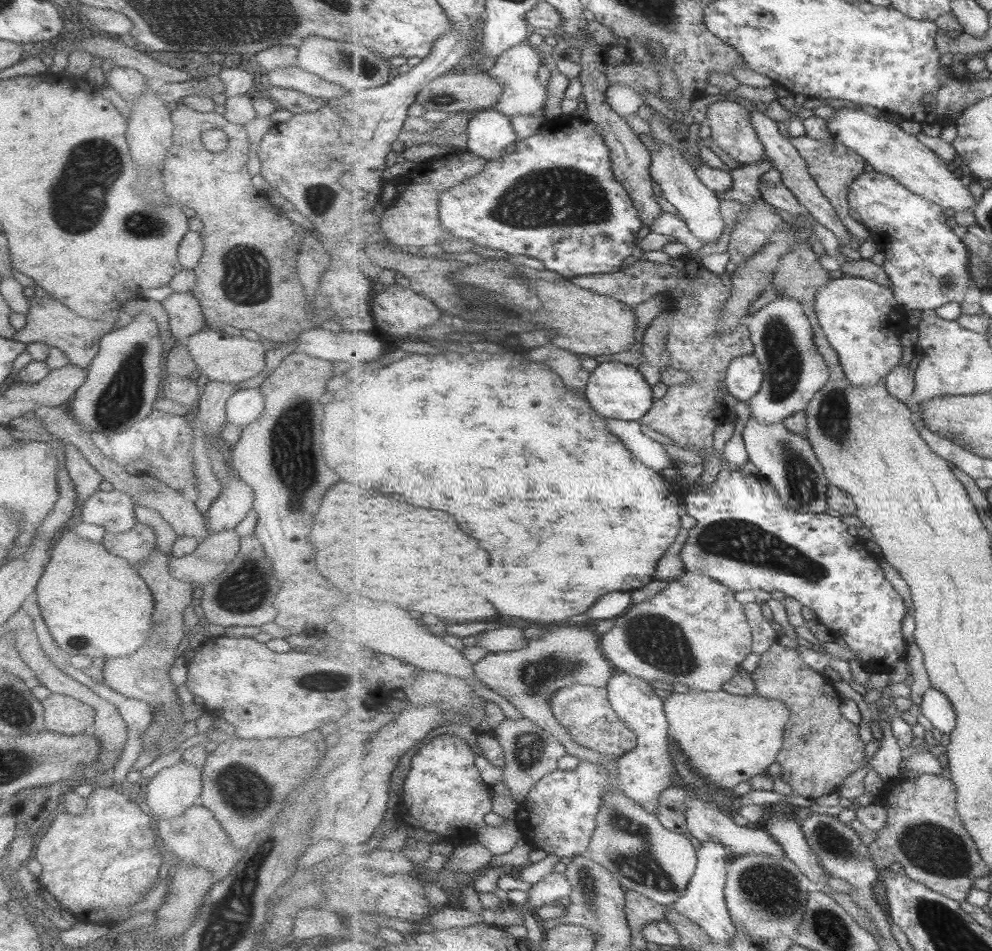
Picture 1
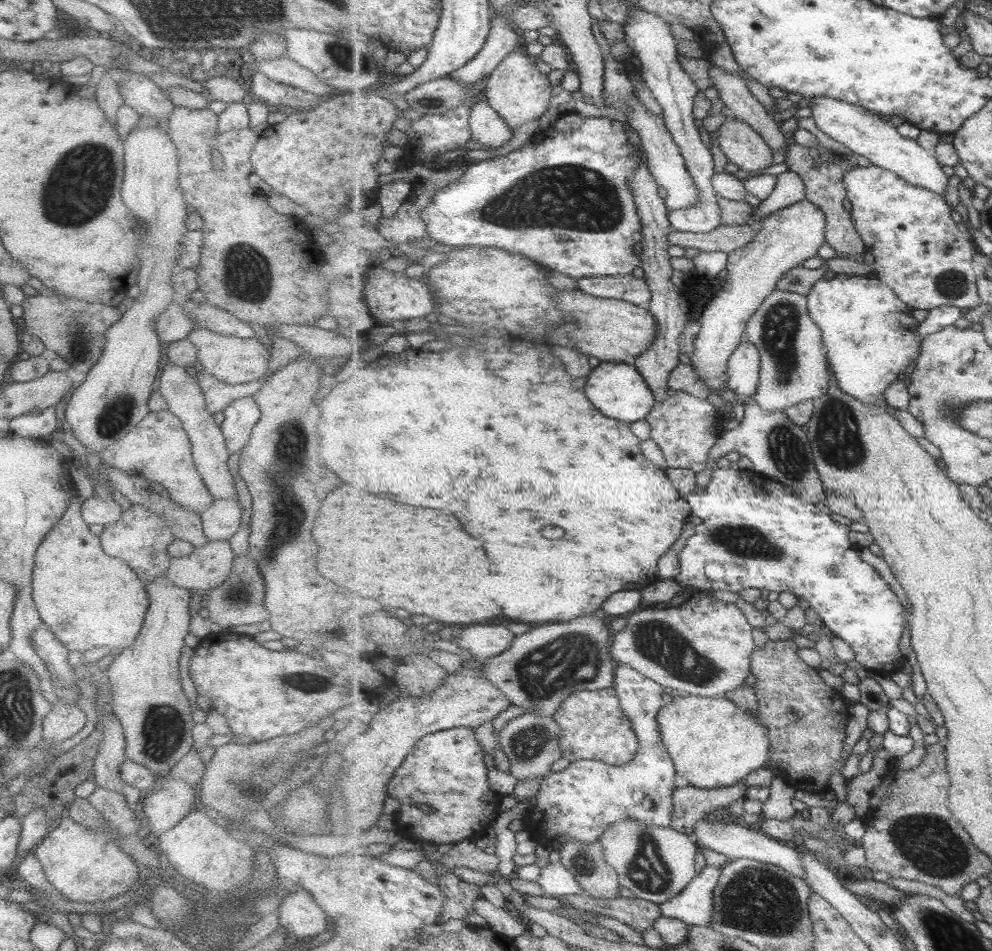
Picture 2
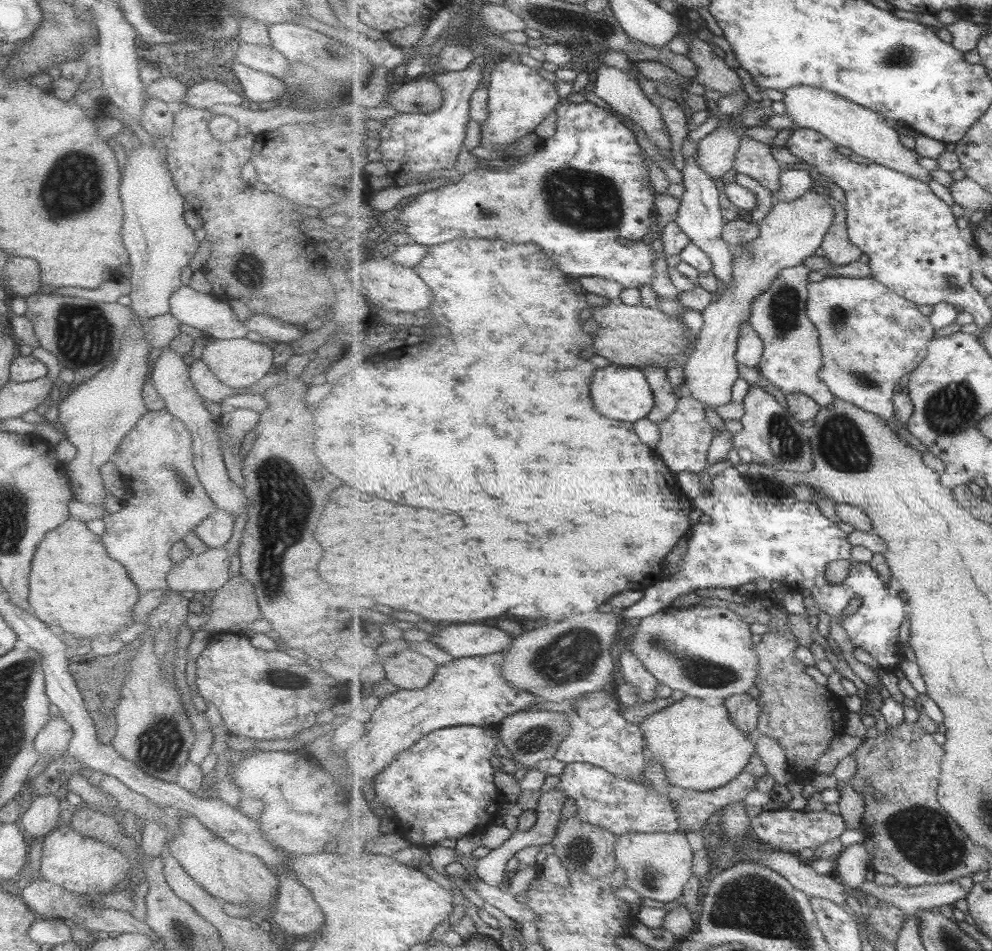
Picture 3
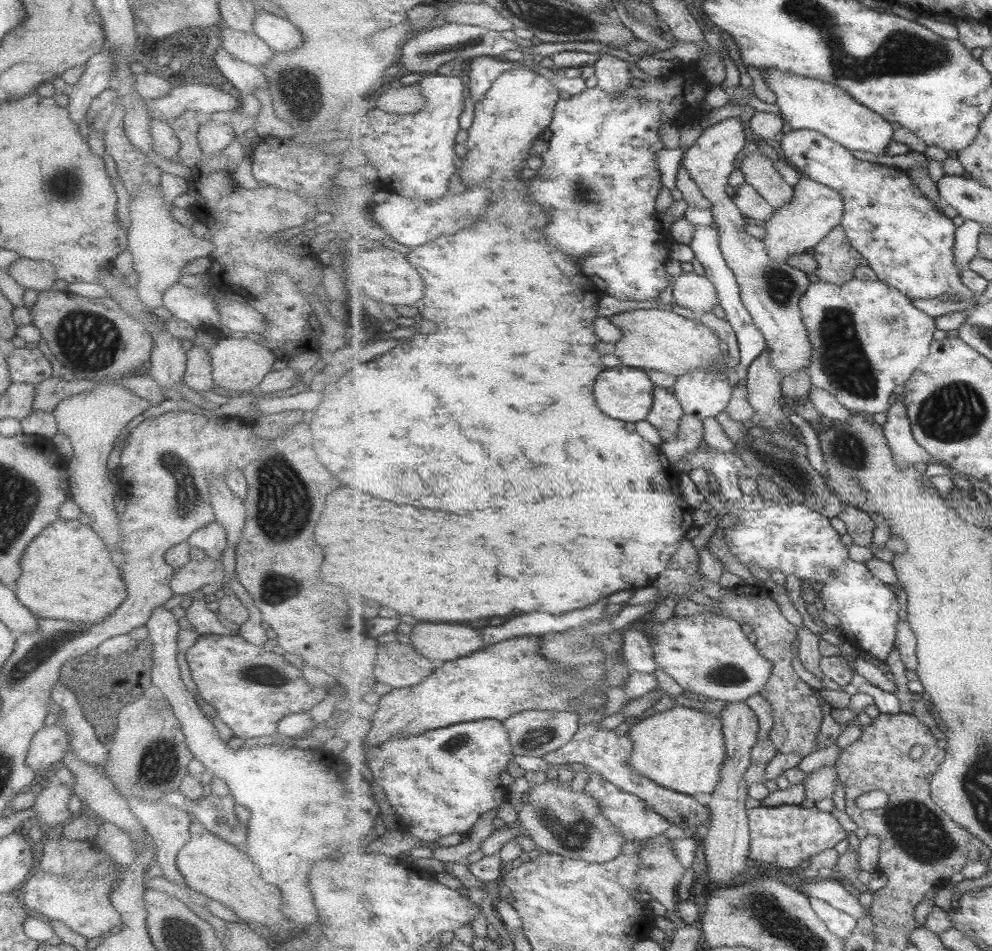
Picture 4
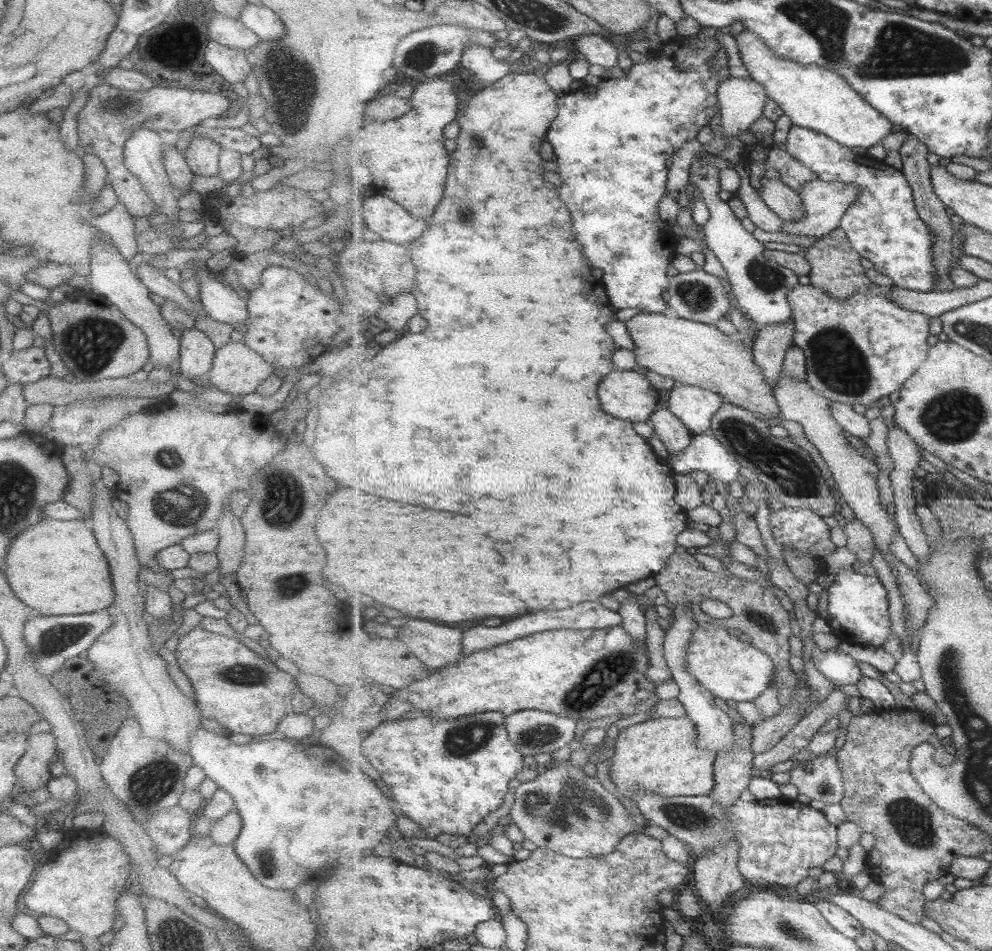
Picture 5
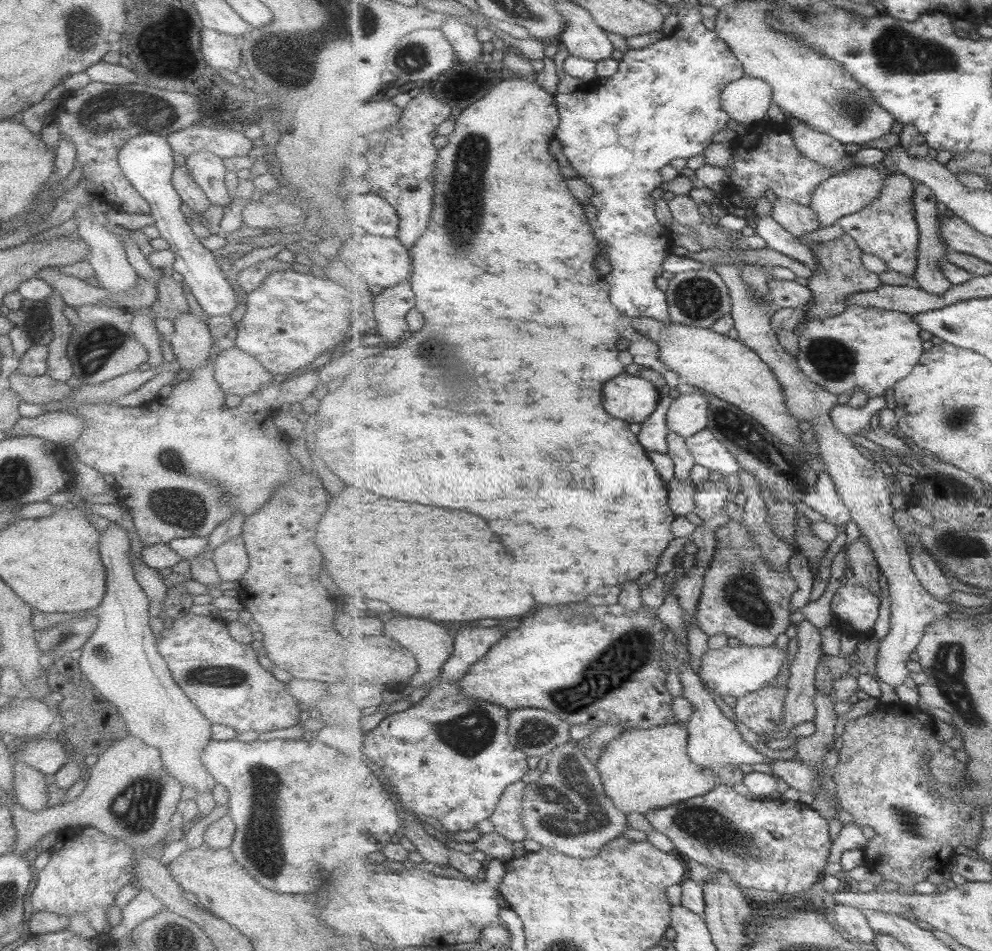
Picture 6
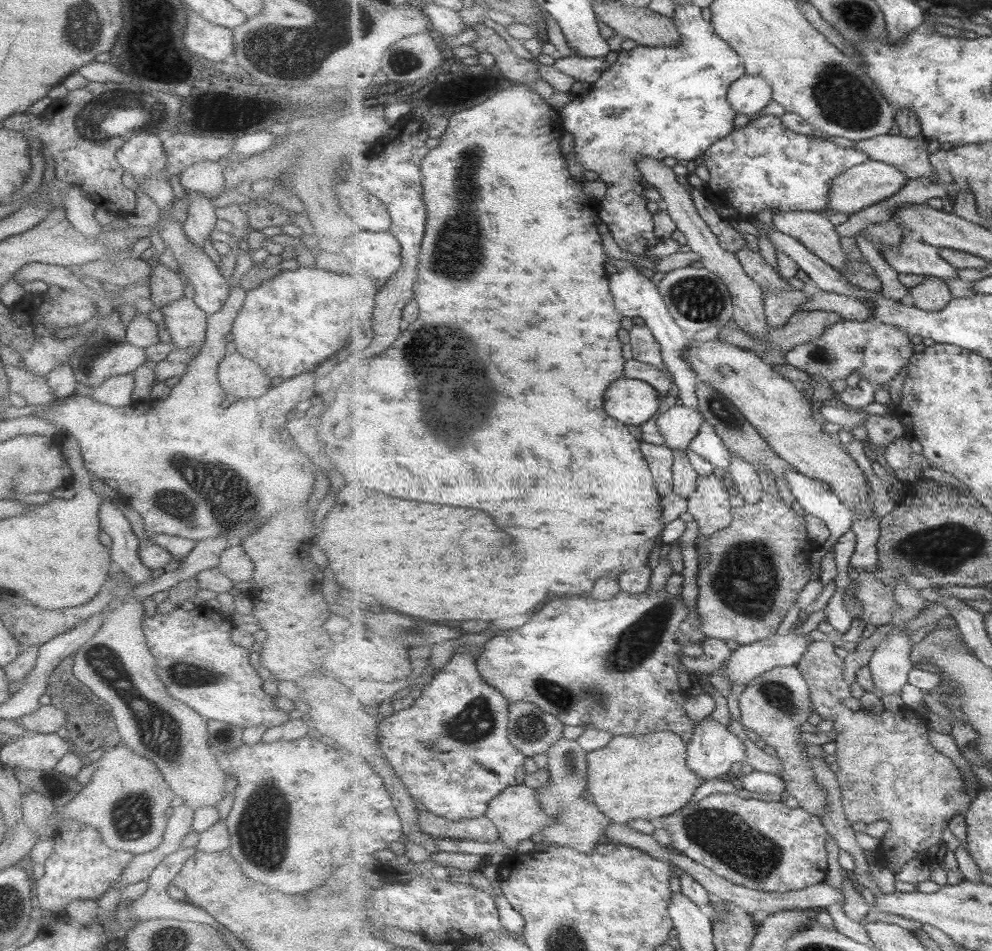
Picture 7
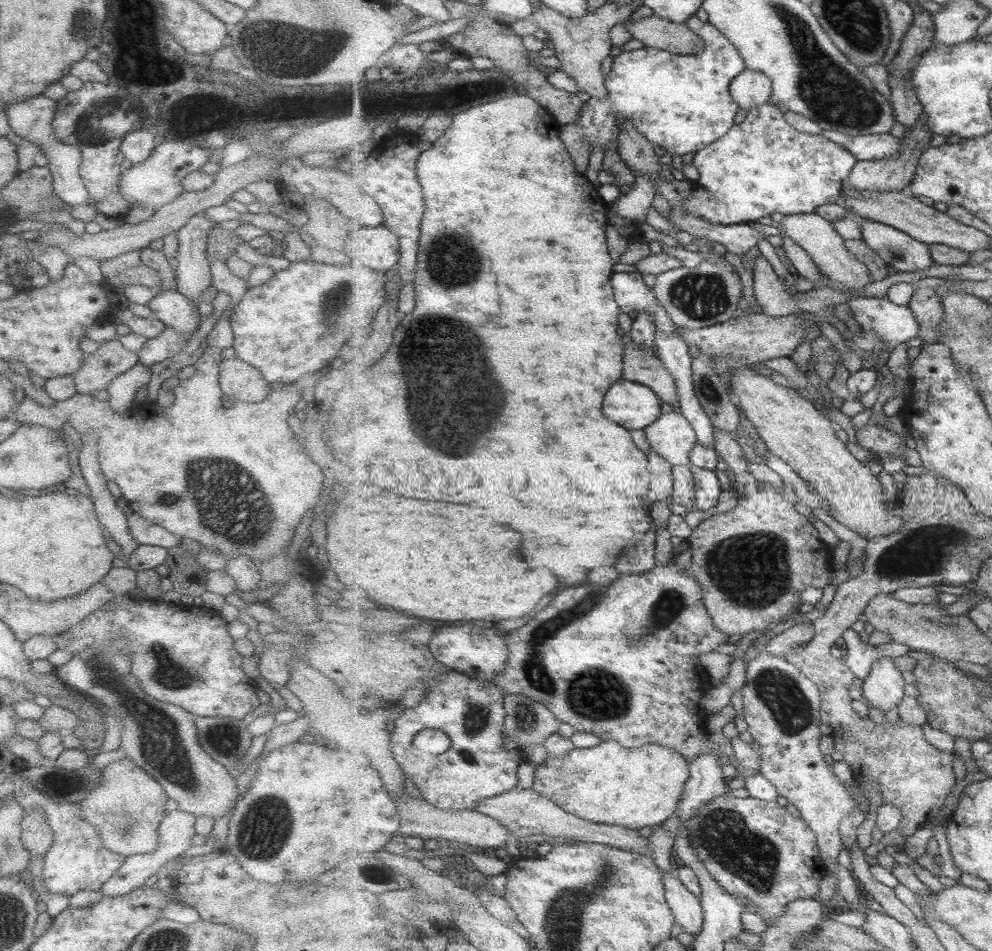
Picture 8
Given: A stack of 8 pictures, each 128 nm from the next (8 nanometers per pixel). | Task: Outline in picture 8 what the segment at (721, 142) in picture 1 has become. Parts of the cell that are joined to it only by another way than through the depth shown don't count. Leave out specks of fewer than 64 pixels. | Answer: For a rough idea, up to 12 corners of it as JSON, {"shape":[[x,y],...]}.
{"shape":[[816,212],[778,226],[818,270],[854,293],[872,284],[869,267]]}

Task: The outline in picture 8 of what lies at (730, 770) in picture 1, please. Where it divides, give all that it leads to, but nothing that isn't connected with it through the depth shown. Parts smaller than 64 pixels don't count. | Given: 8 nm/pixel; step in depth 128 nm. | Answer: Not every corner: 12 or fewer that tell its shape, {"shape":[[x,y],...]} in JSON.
{"shape":[[615,740],[546,754],[533,788],[633,830],[673,817],[690,763]]}

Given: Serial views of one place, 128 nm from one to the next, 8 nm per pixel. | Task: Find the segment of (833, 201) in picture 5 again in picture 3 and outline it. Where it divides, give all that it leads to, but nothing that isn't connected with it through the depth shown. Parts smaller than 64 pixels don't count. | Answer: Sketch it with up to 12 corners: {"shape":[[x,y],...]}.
{"shape":[[811,190],[775,203],[734,253],[734,283],[701,311],[684,386],[733,400],[742,324],[780,272],[822,248],[835,207]]}

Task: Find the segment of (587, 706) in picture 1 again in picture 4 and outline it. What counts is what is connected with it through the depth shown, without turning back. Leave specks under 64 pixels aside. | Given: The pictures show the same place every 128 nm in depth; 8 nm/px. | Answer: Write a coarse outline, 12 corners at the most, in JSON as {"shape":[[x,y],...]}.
{"shape":[[581,725],[542,758],[577,762],[638,796],[673,825],[702,837],[708,805],[651,781],[630,765],[630,735]]}

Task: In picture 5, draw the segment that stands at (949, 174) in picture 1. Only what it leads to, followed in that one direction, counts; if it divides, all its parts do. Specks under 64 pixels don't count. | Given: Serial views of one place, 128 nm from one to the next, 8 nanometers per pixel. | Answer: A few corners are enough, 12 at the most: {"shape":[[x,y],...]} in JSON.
{"shape":[[734,39],[793,124],[865,151],[892,120],[843,76]]}

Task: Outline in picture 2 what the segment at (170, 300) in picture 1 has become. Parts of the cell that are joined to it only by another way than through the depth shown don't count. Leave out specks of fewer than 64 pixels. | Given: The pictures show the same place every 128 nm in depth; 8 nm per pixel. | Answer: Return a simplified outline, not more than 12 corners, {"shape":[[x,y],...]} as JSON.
{"shape":[[177,298],[156,318],[160,342],[183,340],[197,327]]}

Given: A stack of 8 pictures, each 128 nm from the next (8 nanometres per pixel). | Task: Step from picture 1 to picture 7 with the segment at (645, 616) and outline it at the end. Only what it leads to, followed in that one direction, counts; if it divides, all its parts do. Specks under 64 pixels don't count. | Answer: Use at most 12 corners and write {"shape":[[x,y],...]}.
{"shape":[[792,631],[740,645],[721,669],[747,688],[776,666],[797,665],[809,645]]}

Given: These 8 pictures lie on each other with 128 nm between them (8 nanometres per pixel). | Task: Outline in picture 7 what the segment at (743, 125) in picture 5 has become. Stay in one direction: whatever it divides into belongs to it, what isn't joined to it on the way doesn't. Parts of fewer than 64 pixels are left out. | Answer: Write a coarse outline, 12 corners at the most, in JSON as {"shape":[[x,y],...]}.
{"shape":[[743,76],[729,89],[739,114],[761,112],[773,98],[769,80]]}

